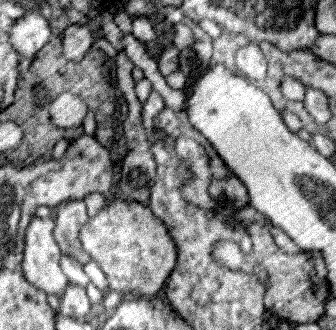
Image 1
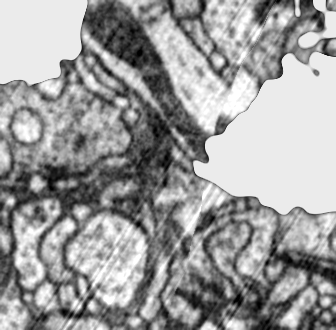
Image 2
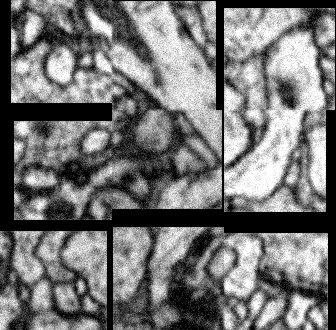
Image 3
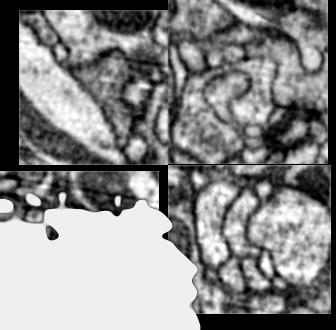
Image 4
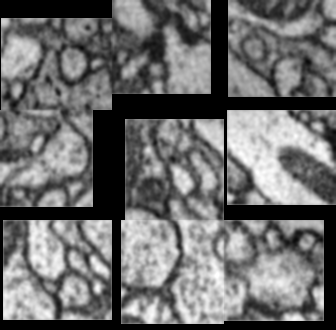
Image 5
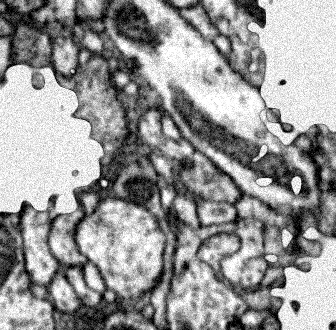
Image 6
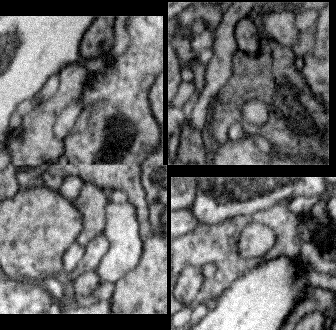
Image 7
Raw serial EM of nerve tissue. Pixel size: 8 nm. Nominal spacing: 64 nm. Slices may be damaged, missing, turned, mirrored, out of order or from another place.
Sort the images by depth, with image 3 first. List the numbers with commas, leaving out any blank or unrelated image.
3, 2, 4, 6, 5, 1, 7

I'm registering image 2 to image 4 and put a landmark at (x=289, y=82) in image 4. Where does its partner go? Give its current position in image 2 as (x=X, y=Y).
(x=289, y=232)

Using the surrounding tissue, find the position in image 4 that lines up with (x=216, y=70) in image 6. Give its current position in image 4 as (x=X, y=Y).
(x=53, y=74)

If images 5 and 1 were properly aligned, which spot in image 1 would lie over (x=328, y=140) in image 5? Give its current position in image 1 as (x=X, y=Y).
(x=325, y=156)

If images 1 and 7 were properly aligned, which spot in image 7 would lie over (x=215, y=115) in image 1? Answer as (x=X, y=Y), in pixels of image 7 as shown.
(x=290, y=292)

